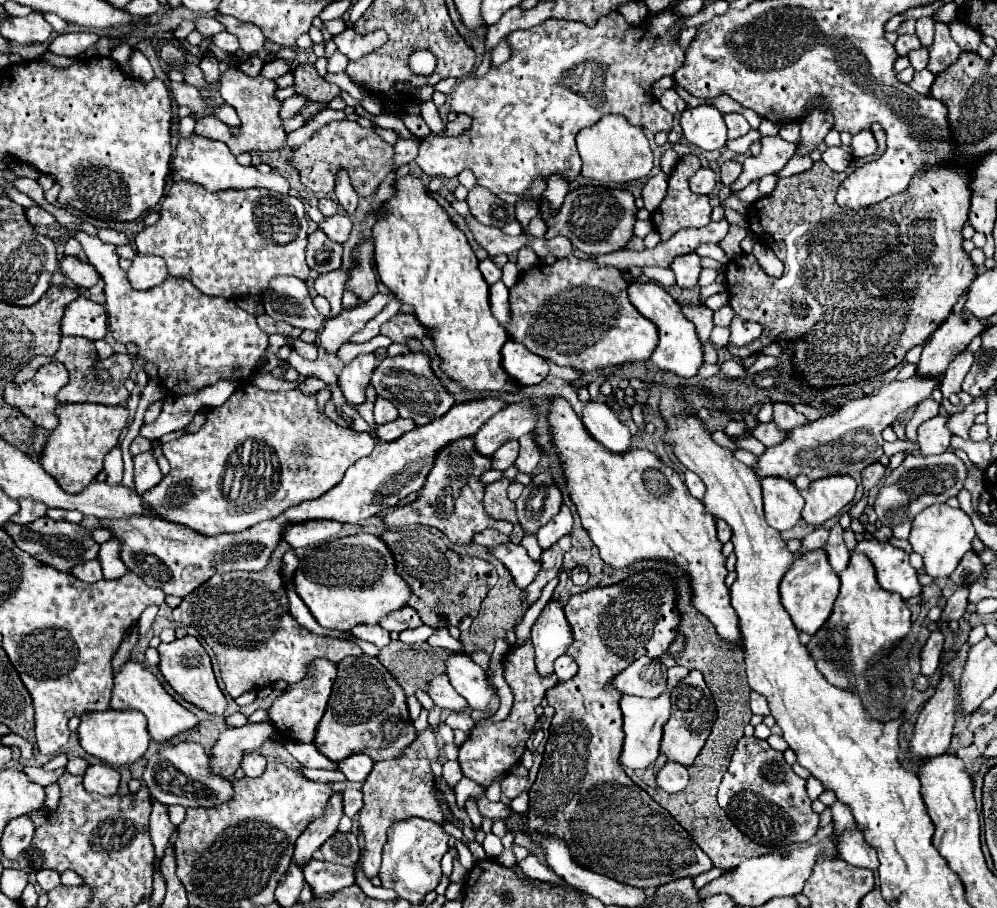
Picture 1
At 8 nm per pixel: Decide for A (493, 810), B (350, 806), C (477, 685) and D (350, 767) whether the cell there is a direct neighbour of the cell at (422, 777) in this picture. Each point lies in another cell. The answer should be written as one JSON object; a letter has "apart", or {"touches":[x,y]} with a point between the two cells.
{"A":"apart","B":{"touches":[363,802]},"C":"apart","D":{"touches":[370,772]}}

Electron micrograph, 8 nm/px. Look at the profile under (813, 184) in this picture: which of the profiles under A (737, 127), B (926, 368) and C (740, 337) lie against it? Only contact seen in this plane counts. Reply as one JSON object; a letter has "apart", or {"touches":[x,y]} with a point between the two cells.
{"A":"apart","B":{"touches":[935,329]},"C":{"touches":[751,341]}}

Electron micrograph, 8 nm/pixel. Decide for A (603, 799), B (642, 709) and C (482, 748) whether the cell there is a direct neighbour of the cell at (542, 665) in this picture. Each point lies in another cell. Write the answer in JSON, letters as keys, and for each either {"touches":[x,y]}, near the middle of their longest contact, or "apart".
{"A":{"touches":[570,629]},"B":"apart","C":{"touches":[534,663]}}

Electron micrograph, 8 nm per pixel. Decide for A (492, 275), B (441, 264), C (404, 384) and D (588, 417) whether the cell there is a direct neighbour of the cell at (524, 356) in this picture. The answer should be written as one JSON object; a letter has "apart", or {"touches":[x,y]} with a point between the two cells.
{"A":"apart","B":{"touches":[502,366]},"C":"apart","D":"apart"}

